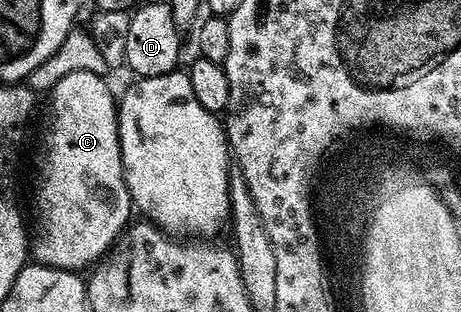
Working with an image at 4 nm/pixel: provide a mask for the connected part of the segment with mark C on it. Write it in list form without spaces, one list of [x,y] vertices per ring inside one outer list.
[[[74,71],[62,76],[50,90],[52,119],[44,138],[44,163],[40,166],[40,187],[36,190],[36,230],[40,235],[34,238],[34,258],[36,254],[37,263],[58,266],[64,271],[79,271],[103,258],[134,214],[120,155],[118,102],[103,81],[94,72]]]

